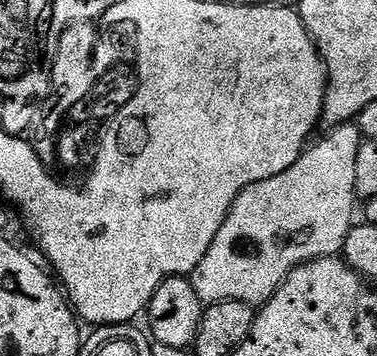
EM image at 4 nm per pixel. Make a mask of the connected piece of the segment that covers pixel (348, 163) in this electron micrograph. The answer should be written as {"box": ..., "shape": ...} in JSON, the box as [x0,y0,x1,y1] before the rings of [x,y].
{"box":[189,123,361,307],"shape":[[[355,123],[334,126],[330,132],[331,134],[324,141],[316,140],[310,148],[304,151],[301,159],[297,159],[297,163],[293,163],[293,167],[289,167],[289,171],[285,171],[281,175],[273,175],[273,179],[261,179],[261,183],[253,183],[249,187],[245,187],[245,191],[241,191],[241,195],[237,195],[225,223],[221,223],[221,231],[217,231],[217,239],[213,239],[213,247],[209,247],[209,251],[205,251],[205,259],[201,259],[201,263],[197,263],[197,267],[189,274],[189,279],[193,283],[193,291],[197,291],[197,295],[207,305],[216,305],[222,301],[236,301],[237,303],[249,303],[253,307],[262,307],[283,286],[287,276],[297,266],[303,265],[306,261],[315,261],[318,257],[334,257],[342,254],[345,239],[357,221],[355,184],[357,183],[357,151],[361,144],[361,134],[358,124]]]}

